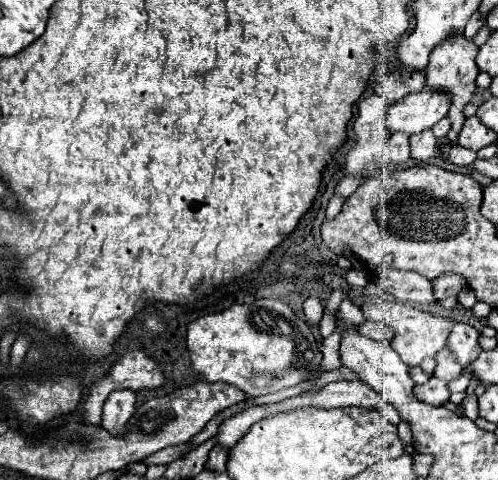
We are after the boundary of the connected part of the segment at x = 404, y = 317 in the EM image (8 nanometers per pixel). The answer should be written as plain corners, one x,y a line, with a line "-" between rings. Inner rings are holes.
377,301
377,303
363,303
361,311
367,321
375,321
381,325
387,325
393,329
393,349
399,353
399,357
405,361
407,367
419,367
425,357
435,357
439,349
445,347
445,339
455,323
455,317
439,315
431,311
423,311
419,307
395,303
395,301

